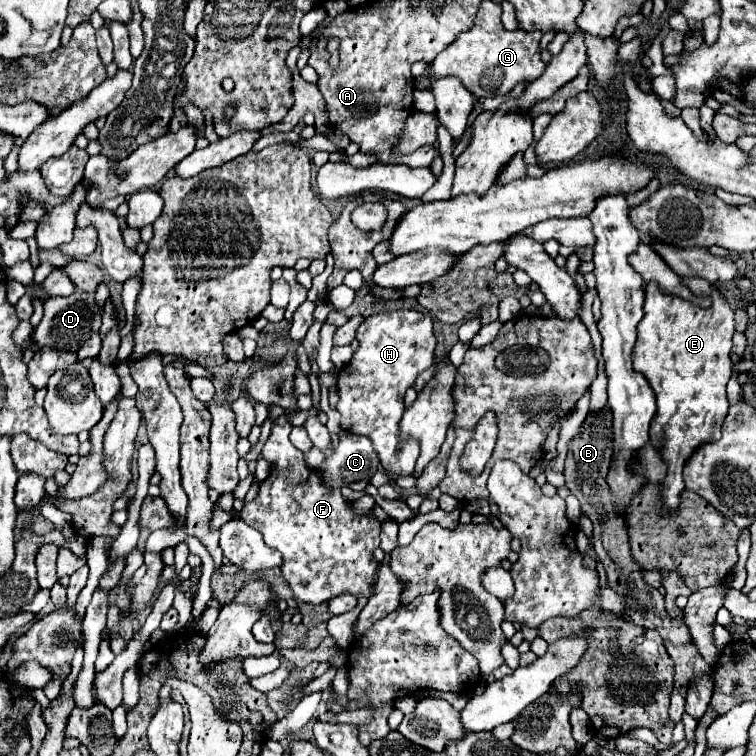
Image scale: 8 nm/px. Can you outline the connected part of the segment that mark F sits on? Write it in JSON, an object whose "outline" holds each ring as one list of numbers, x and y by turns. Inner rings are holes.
{"outline":[[287,415,275,420,272,432,262,448,262,458,270,462,270,476,260,482,258,496,252,502,246,502,238,516,246,524,254,526,270,548,282,554,280,570,298,602,322,604,340,594,370,598,374,594,374,574,378,570,378,562,374,560,372,552,380,546,380,520,372,512,356,514,352,504,342,496,340,488,328,486,322,474,304,462,304,454,296,450,288,438,291,430,292,424]]}

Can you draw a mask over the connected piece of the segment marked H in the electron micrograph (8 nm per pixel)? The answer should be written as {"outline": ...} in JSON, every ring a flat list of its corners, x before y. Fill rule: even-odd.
{"outline":[[392,310,366,318,356,332,360,344,352,360,338,374,340,400,336,410,342,414,340,426,346,432,370,438,380,456,380,464,398,476,408,476,418,458,418,452,406,452,414,448,414,442,406,444,402,452,396,452,398,422,404,412,406,390,416,382,420,372,434,364,436,338,432,324,430,314,416,310]]}

